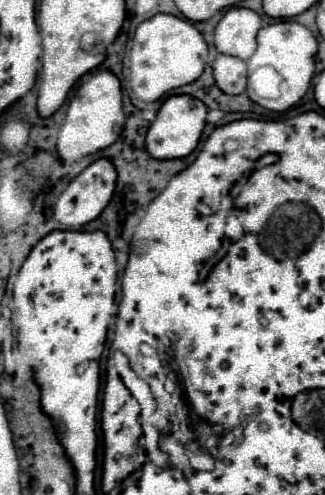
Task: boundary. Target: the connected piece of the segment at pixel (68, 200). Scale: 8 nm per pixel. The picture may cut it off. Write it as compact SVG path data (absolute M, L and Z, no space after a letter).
M97 159L93 161L85 171L81 171L69 185L67 189L59 195L57 205L55 205L55 219L67 227L67 229L77 229L93 219L99 217L99 213L105 209L109 199L113 197L115 191L115 181L117 181L117 171L109 159Z

